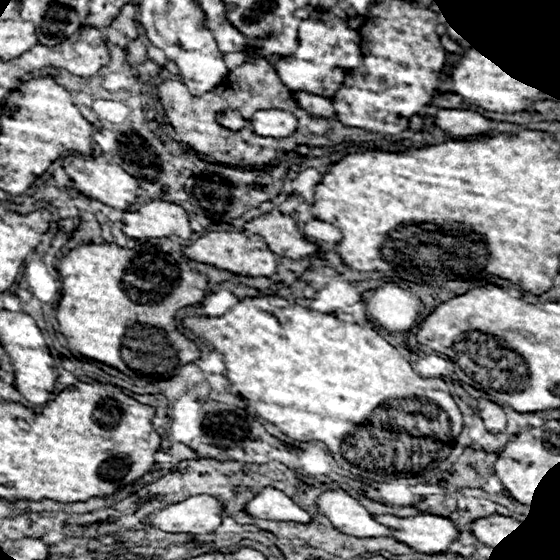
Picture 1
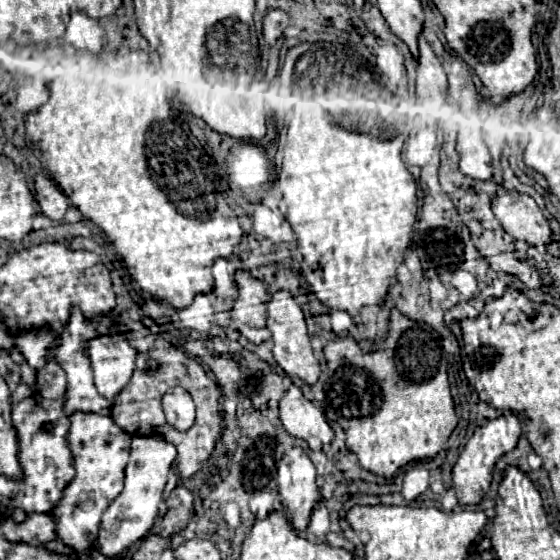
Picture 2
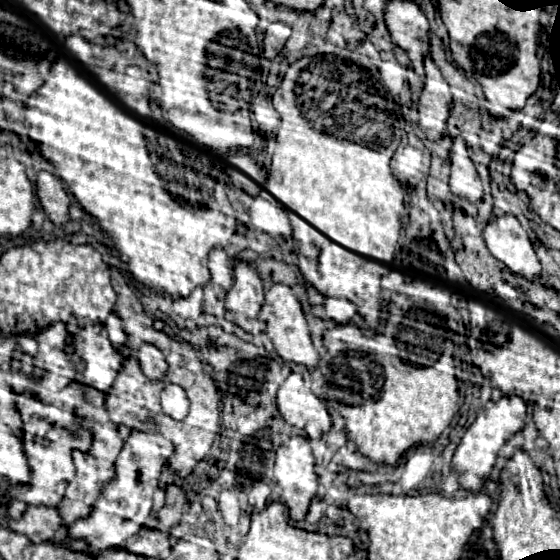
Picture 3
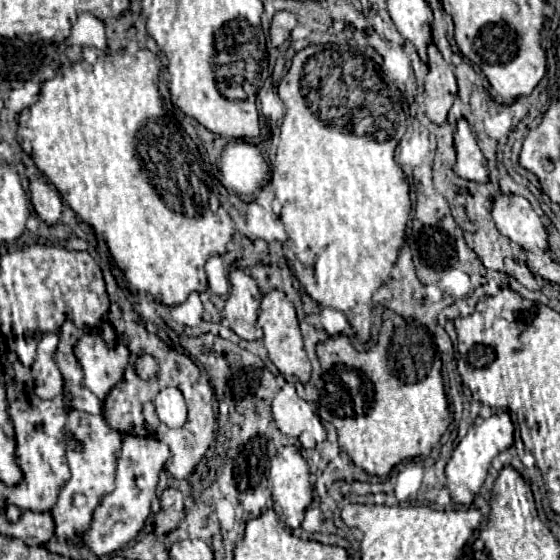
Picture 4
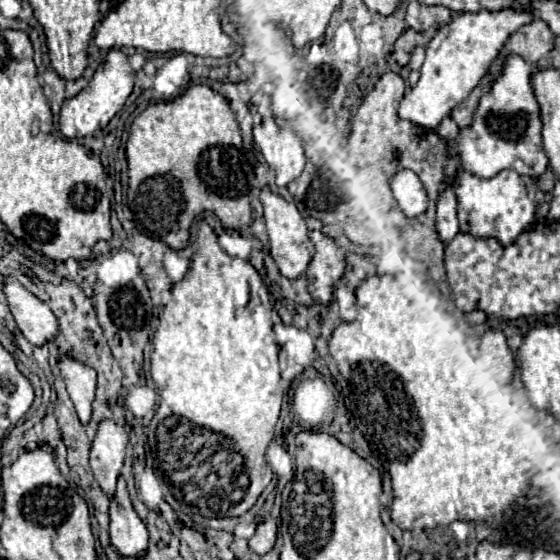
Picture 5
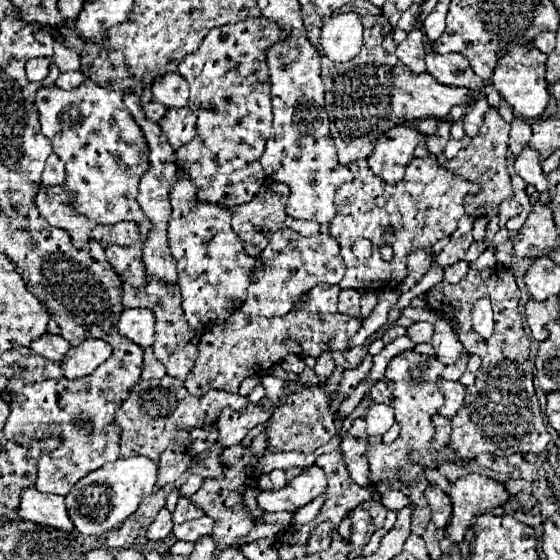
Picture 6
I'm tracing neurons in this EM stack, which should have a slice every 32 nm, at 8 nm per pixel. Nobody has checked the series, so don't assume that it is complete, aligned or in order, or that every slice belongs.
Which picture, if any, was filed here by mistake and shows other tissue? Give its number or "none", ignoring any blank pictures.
6

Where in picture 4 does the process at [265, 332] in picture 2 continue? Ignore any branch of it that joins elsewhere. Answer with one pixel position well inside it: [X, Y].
[242, 310]

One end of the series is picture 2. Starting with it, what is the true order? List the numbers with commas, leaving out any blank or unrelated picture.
2, 4, 3, 1, 5

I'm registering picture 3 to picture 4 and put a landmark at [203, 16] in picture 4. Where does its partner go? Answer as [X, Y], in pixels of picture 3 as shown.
[195, 29]

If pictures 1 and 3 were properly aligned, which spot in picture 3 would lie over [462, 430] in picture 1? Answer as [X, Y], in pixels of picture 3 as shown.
[305, 56]

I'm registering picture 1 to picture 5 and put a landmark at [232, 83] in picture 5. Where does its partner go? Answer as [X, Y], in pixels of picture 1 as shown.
[76, 230]

